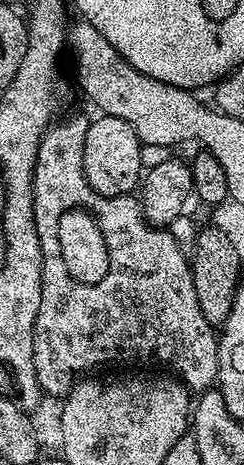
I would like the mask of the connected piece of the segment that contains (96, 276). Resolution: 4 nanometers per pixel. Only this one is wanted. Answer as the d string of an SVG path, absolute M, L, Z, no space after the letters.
M82 115L61 119L44 133L34 162L34 224L42 250L40 309L32 337L36 381L45 394L65 397L79 377L105 363L170 363L170 371L191 392L211 390L218 377L218 335L215 324L200 313L187 252L182 252L169 230L146 222L142 204L133 194L102 195L102 201L108 203L96 211L96 217L86 209L64 215L64 191L92 189L84 177L84 137L90 119Z

